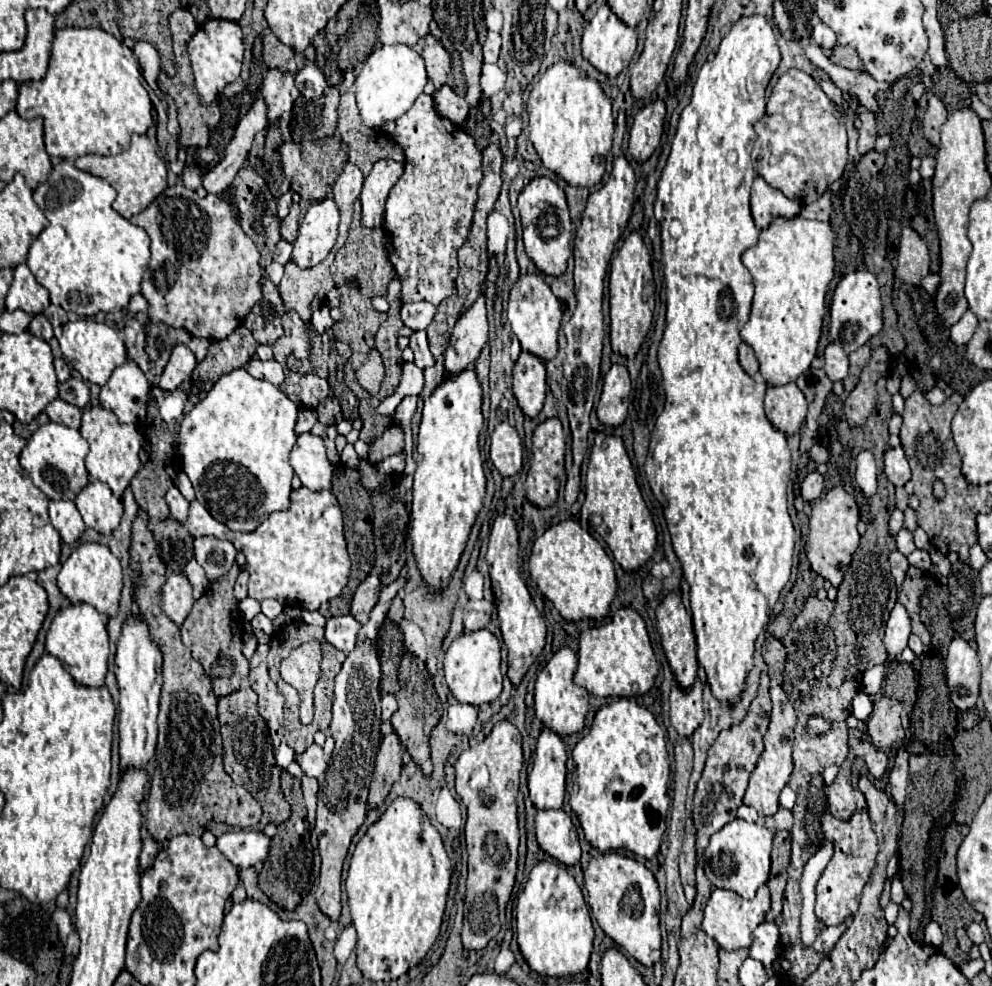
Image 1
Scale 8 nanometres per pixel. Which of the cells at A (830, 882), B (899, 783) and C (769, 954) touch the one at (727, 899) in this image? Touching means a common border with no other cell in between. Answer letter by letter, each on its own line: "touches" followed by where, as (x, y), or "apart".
A: apart
B: apart
C: touches (752, 932)

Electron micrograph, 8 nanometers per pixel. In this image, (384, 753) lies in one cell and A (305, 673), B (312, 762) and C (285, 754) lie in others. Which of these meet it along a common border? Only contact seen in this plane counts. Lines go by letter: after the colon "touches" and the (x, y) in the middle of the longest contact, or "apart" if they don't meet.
A: apart
B: apart
C: apart

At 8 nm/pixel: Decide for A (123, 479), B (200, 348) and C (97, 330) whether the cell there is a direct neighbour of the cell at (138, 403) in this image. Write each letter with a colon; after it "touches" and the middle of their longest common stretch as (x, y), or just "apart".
A: touches (116, 416)
B: apart
C: touches (112, 373)

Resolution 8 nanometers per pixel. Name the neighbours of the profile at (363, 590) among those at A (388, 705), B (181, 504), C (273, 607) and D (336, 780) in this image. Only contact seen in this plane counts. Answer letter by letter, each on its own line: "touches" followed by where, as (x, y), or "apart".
A: apart
B: apart
C: apart
D: touches (374, 606)

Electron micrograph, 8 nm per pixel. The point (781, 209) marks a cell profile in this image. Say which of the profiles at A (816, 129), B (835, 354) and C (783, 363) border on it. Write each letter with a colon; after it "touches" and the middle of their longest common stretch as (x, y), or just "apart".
A: touches (778, 189)
B: apart
C: touches (779, 215)

